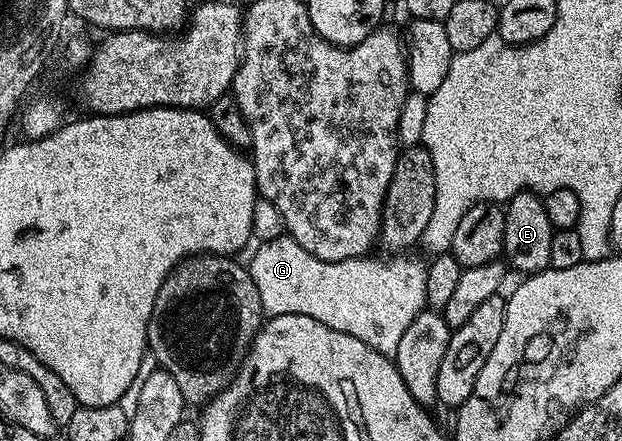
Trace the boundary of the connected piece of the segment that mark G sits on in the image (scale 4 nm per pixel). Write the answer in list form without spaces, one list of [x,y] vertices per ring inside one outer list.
[[[280,235],[274,240],[263,241],[254,250],[253,257],[247,260],[255,290],[259,290],[262,313],[266,317],[307,314],[307,318],[315,318],[315,322],[323,322],[323,326],[331,326],[331,330],[351,334],[351,338],[367,342],[371,350],[393,358],[407,326],[426,307],[427,278],[423,260],[421,264],[420,258],[411,256],[413,254],[397,254],[385,258],[389,260],[369,260],[365,256],[356,256],[339,262],[327,262],[323,258],[315,258],[315,254],[307,254],[307,250],[303,250],[303,246],[299,246],[299,242],[295,242],[292,236]]]

